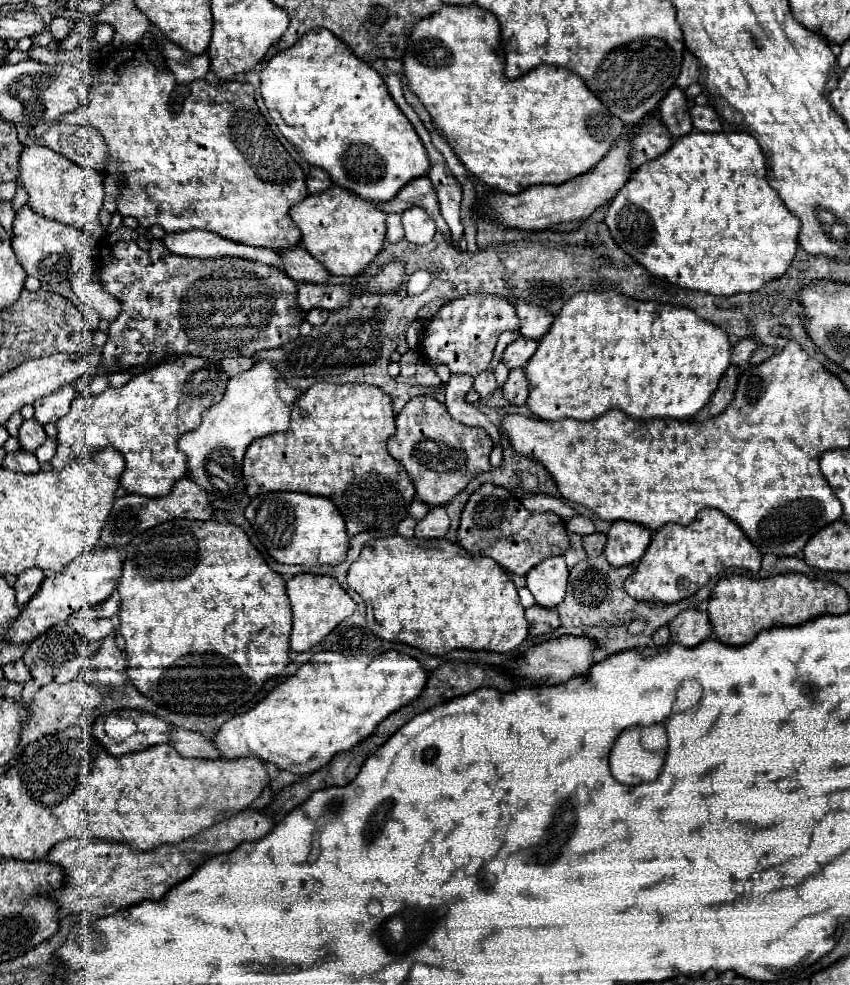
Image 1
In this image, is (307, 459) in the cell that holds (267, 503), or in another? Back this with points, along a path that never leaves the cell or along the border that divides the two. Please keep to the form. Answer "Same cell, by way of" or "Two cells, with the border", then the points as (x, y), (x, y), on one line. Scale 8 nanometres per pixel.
Two cells, with the border (251, 498), (267, 492), (274, 491), (300, 492), (330, 498), (337, 505), (338, 511), (343, 515), (346, 524), (347, 534)

